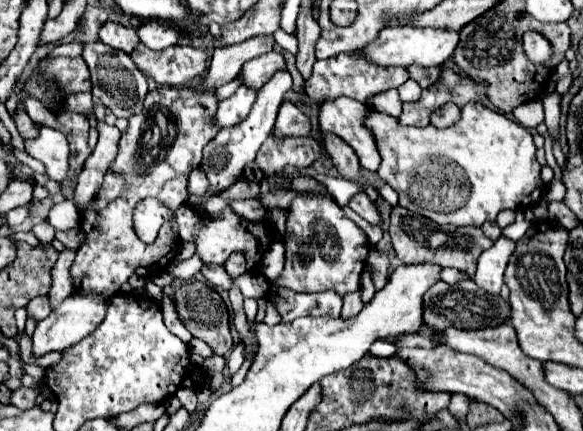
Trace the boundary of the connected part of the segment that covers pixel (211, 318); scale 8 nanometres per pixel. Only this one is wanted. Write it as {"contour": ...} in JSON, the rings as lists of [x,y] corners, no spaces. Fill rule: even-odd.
{"contour":[[[189,280],[183,282],[181,288],[177,288],[177,292],[173,294],[175,300],[175,308],[179,310],[179,316],[185,324],[185,328],[199,340],[207,342],[215,354],[227,354],[233,348],[233,338],[229,332],[229,314],[225,308],[225,302],[221,300],[221,296],[205,282],[201,280]]]}

